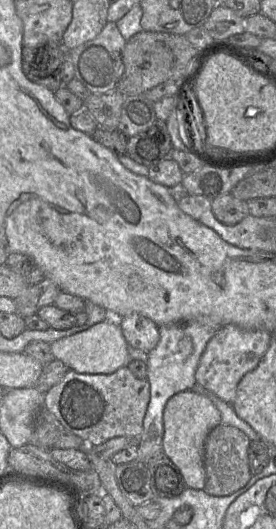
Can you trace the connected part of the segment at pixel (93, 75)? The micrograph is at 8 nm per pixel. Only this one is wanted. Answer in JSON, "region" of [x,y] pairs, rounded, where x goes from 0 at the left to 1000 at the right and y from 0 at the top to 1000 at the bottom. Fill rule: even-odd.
{"region":[[[391,40],[370,59],[326,78],[268,93],[239,95],[243,110],[261,117],[272,147],[297,155],[333,178],[370,178],[420,170],[449,138],[442,96],[457,74],[431,59],[420,42]]]}

